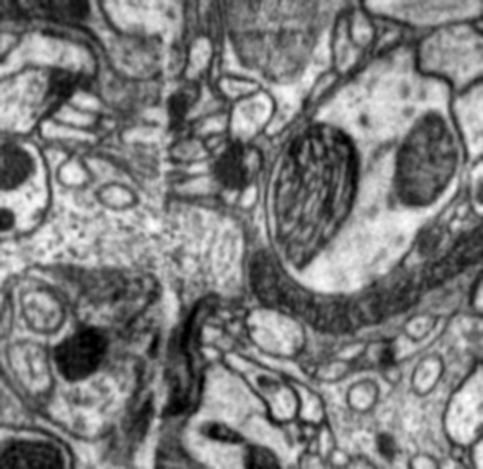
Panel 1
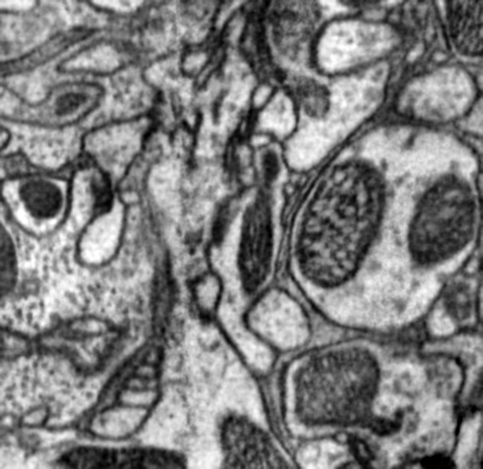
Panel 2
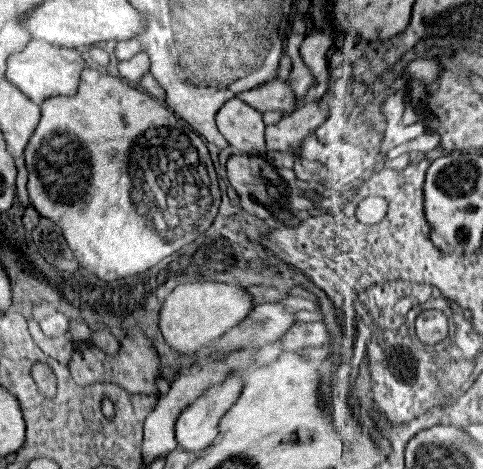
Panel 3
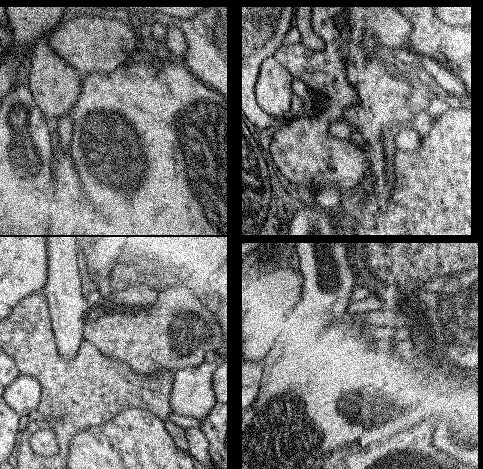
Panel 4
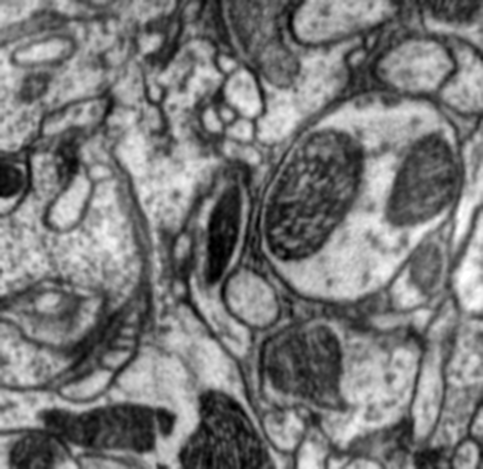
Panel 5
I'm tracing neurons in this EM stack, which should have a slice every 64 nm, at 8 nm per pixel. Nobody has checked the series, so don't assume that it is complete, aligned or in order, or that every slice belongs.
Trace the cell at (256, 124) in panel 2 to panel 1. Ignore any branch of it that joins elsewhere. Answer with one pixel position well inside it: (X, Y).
(249, 115)

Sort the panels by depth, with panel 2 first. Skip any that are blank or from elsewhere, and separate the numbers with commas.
2, 5, 4, 3, 1

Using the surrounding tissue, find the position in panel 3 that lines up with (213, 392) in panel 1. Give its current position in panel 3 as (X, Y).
(289, 400)

